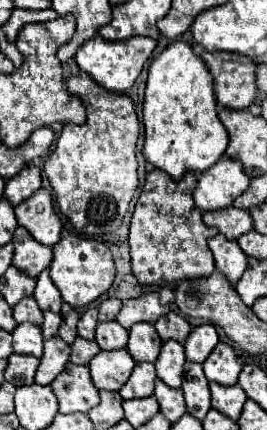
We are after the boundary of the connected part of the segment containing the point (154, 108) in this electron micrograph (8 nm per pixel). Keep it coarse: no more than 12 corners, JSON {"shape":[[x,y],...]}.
{"shape":[[178,40],[148,68],[144,158],[172,180],[228,148],[212,76]]}

